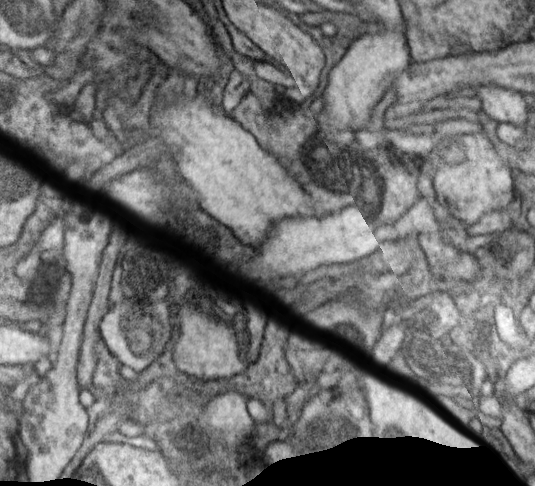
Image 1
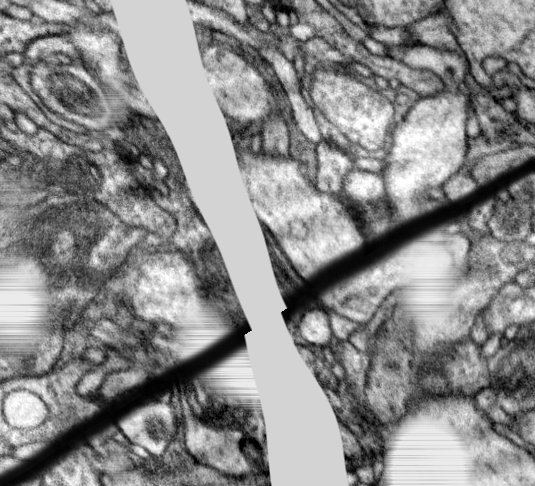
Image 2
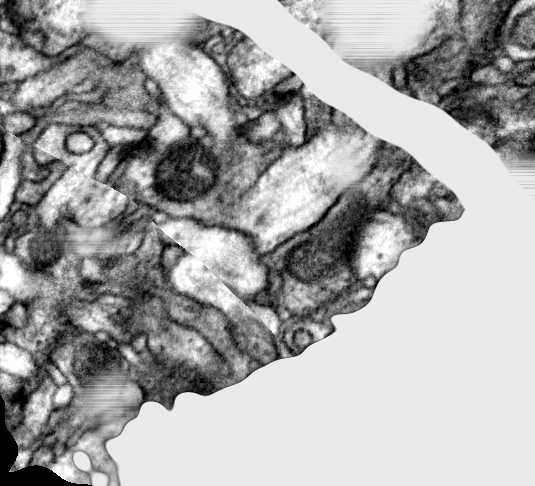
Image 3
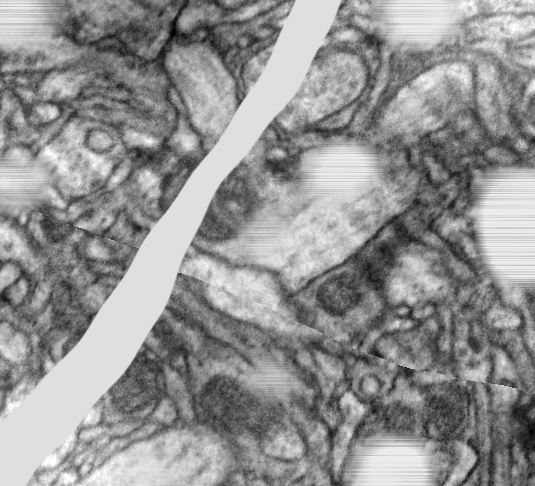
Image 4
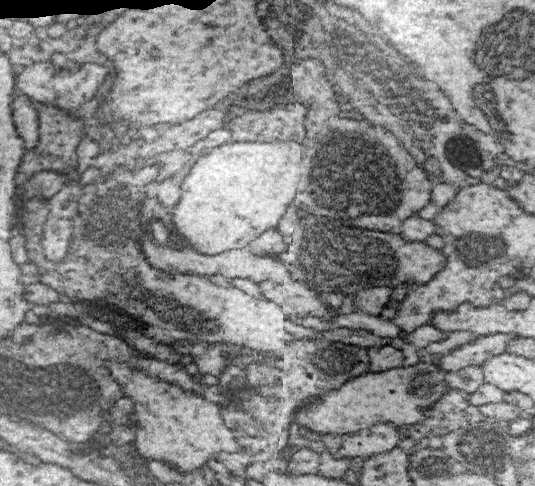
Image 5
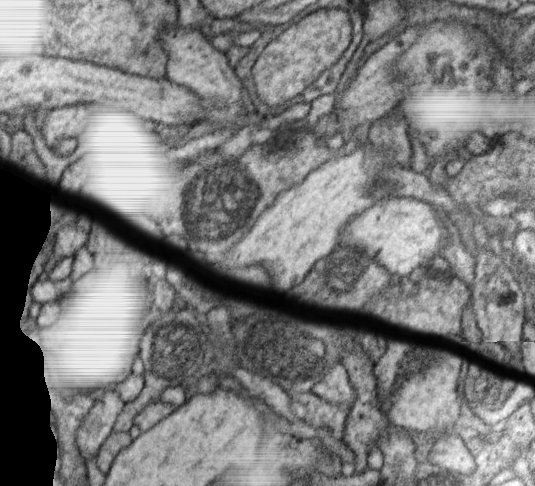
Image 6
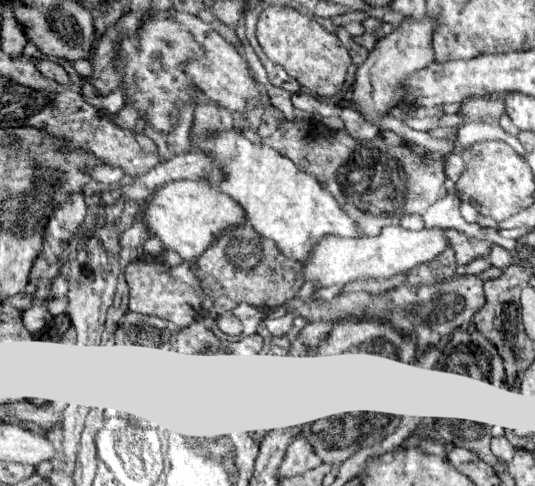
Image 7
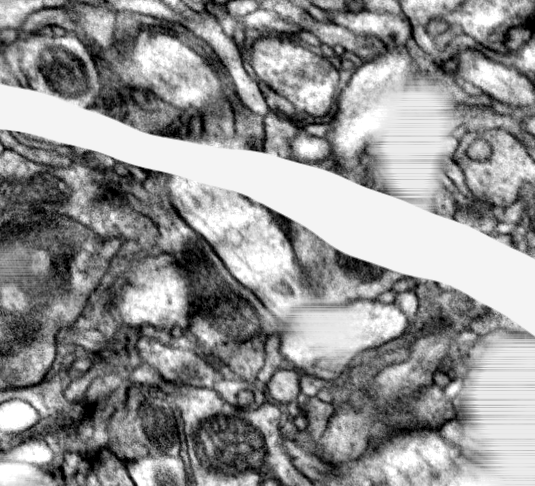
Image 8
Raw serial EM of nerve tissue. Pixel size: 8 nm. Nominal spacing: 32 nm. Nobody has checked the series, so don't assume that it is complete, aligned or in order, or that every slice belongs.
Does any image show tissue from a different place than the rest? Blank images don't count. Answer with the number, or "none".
5

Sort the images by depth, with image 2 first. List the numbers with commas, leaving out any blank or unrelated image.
2, 8, 3, 4, 1, 7, 6

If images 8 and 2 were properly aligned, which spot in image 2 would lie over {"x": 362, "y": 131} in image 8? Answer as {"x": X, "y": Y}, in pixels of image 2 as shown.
{"x": 422, "y": 168}

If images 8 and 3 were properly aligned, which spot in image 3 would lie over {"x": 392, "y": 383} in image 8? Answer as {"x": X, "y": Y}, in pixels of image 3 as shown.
{"x": 188, "y": 346}

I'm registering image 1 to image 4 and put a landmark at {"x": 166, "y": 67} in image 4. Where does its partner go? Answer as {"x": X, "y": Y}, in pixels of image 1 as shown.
{"x": 404, "y": 66}

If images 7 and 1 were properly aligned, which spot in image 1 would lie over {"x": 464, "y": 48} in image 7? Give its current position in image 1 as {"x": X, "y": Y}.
{"x": 439, "y": 46}

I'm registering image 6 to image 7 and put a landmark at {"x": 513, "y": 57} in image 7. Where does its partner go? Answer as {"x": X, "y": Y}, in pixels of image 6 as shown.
{"x": 88, "y": 68}

